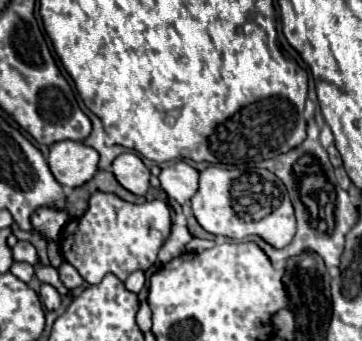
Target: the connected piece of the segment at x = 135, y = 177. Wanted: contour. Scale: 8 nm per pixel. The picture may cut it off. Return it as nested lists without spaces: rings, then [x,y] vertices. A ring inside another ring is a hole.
[[[126,152],[126,154],[120,154],[116,160],[114,160],[114,166],[112,166],[112,172],[116,176],[116,180],[126,188],[130,190],[132,194],[136,196],[144,196],[150,188],[150,170],[144,166],[144,162],[132,154],[132,152]]]

